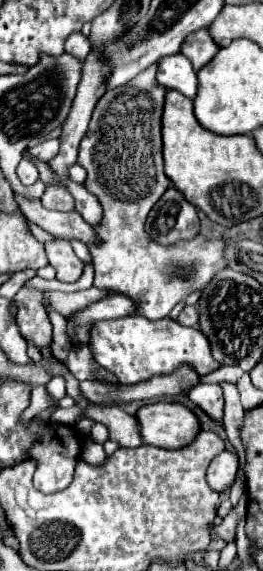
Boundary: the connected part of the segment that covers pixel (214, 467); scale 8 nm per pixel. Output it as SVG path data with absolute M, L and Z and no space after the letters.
M229 451L217 455L207 469L207 483L211 485L211 489L227 489L229 485L233 485L237 467L239 467L237 455Z

